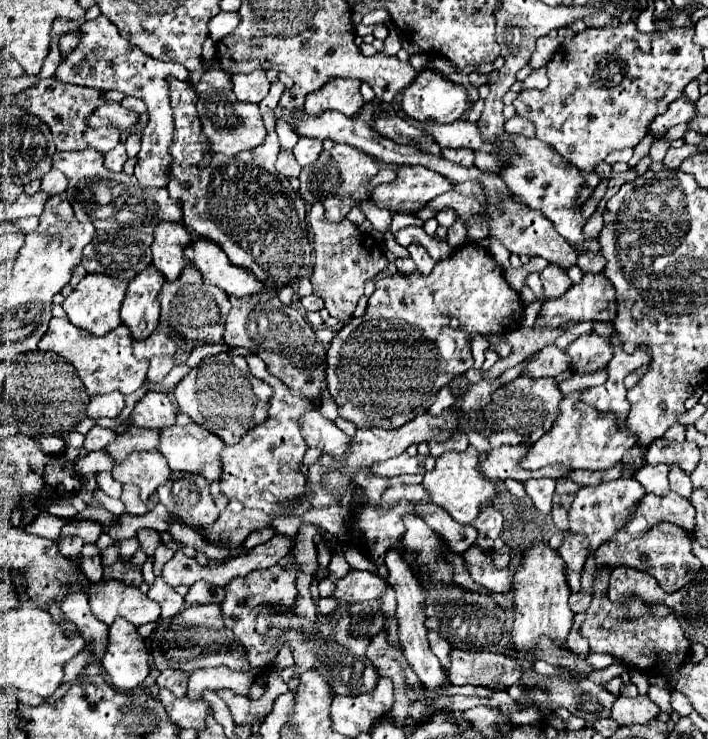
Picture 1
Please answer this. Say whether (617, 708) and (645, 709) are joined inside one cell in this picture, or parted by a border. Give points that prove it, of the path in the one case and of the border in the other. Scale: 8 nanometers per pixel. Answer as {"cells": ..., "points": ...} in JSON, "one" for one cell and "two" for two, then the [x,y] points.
{"cells":"one","points":[[631,708]]}

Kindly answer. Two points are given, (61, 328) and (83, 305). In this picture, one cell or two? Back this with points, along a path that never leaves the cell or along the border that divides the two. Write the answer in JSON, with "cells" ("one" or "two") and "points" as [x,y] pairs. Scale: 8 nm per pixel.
{"cells":"two","points":[[67,317],[70,323],[80,327],[80,329],[85,329],[88,333],[95,336],[104,336],[123,324]]}

